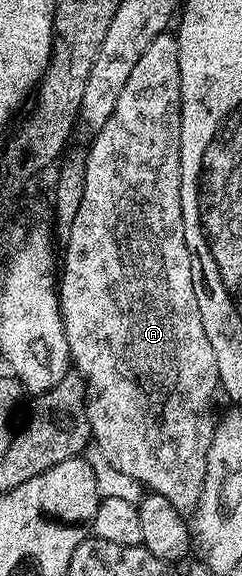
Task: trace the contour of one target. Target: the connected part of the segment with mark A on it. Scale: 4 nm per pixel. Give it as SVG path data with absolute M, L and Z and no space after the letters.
M171 31L159 33L157 39L153 39L149 43L149 47L145 47L145 51L141 51L141 59L137 59L137 64L134 65L133 71L129 71L129 79L125 79L125 88L121 90L121 99L117 99L117 107L113 107L113 115L97 130L94 134L95 142L89 145L87 149L87 166L85 167L84 181L85 191L81 194L81 208L77 210L77 219L73 219L73 227L69 231L67 238L65 238L67 250L64 251L63 257L61 253L61 269L63 265L63 274L60 272L57 277L57 288L59 291L57 308L61 311L61 319L65 327L63 339L69 343L69 351L71 352L70 364L73 366L74 372L79 373L86 382L85 416L90 429L90 440L93 442L94 448L110 465L117 467L117 471L122 471L123 474L129 475L129 479L139 482L140 485L146 487L152 493L165 495L165 499L169 499L169 503L173 503L173 507L177 507L180 511L191 511L198 505L201 499L203 484L205 483L207 456L209 455L209 447L211 446L211 440L215 434L215 426L217 424L216 414L211 414L211 396L214 395L215 389L217 393L217 390L220 388L220 383L219 372L217 371L217 355L213 353L213 343L209 343L209 335L205 335L205 327L201 323L201 311L197 303L195 284L191 278L191 256L185 243L185 227L183 226L183 216L181 215L181 167L179 166L179 144L181 143L180 103L181 71L179 70L179 39Z

